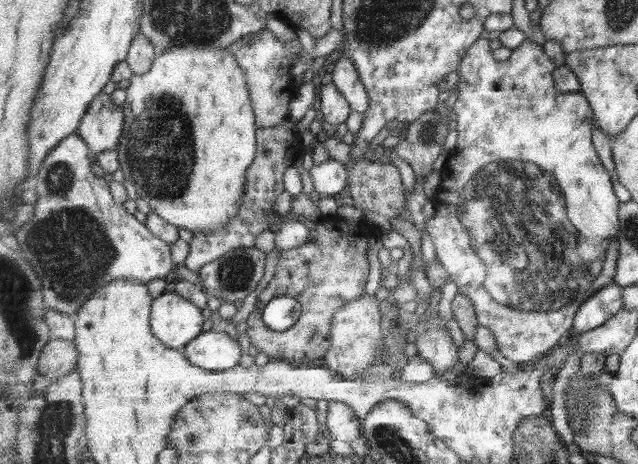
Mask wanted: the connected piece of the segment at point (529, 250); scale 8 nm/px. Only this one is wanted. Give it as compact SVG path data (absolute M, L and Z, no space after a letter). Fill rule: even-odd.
M480 38L465 53L457 69L459 73L459 82L457 83L459 94L456 103L452 105L452 110L457 116L455 120L457 122L457 143L455 148L442 161L446 169L454 175L454 177L448 177L448 179L442 177L444 189L450 187L450 183L446 183L450 179L458 181L460 183L458 187L464 187L472 177L475 177L475 185L470 185L470 189L462 189L462 195L458 195L458 218L456 218L456 221L454 219L434 219L432 217L424 226L432 238L436 256L450 273L453 283L458 287L458 292L464 294L474 304L479 323L494 335L498 351L508 360L523 365L524 363L530 363L530 361L534 362L542 359L565 342L568 335L573 332L576 315L585 300L590 299L593 294L597 294L606 285L615 282L619 262L617 237L621 232L619 209L622 201L617 196L613 175L609 172L609 169L606 169L595 148L593 142L593 133L596 126L595 111L584 93L582 91L566 92L556 87L554 72L558 67L554 64L554 60L544 53L544 48L530 38L526 38L525 42L519 48L513 50L512 55L505 61L498 61L494 51L490 51L488 45L490 45L488 38ZM544 169L548 173L552 173L554 177L558 177L556 189L552 187L552 177Z

